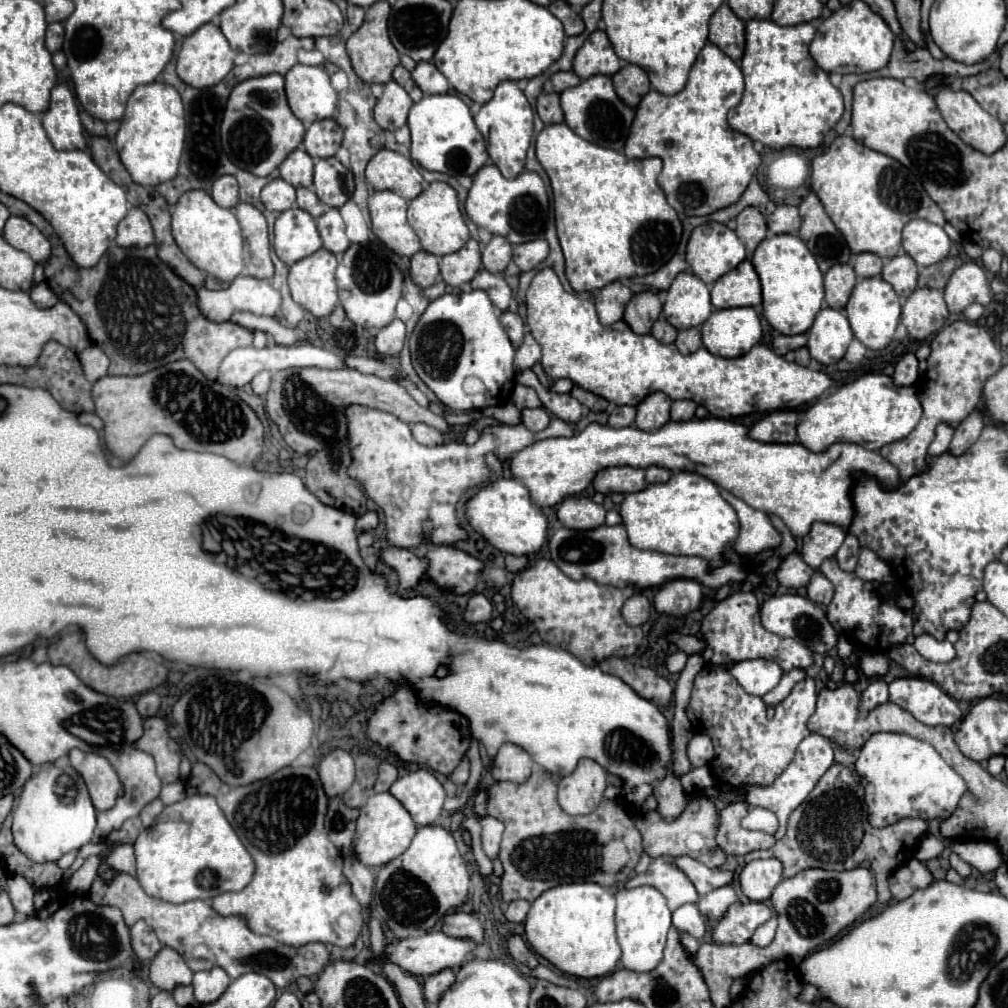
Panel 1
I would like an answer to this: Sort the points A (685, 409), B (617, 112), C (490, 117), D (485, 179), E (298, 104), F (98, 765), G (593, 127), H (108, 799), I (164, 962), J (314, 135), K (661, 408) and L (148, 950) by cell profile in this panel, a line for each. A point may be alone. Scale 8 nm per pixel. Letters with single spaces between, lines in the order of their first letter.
A
B G
C
D
E
F H
I
J
K
L

